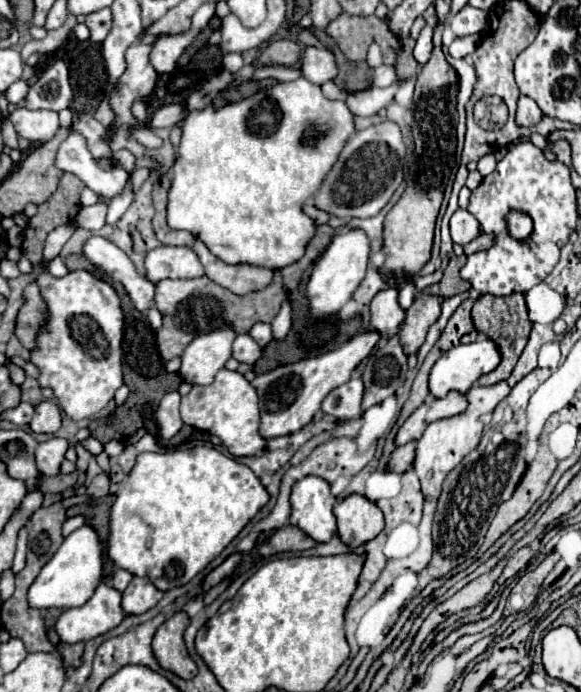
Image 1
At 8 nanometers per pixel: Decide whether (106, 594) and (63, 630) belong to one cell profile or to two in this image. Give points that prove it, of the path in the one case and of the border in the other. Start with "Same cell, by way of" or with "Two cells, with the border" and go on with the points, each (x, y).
Same cell, by way of (67, 633)

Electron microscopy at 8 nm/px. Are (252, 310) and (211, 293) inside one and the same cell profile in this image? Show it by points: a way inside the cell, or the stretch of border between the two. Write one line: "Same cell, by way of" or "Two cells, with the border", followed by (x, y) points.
Same cell, by way of (231, 308)

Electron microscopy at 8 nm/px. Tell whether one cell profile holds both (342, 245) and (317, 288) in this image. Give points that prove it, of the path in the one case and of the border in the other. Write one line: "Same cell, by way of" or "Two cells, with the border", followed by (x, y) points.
Same cell, by way of (333, 267)

